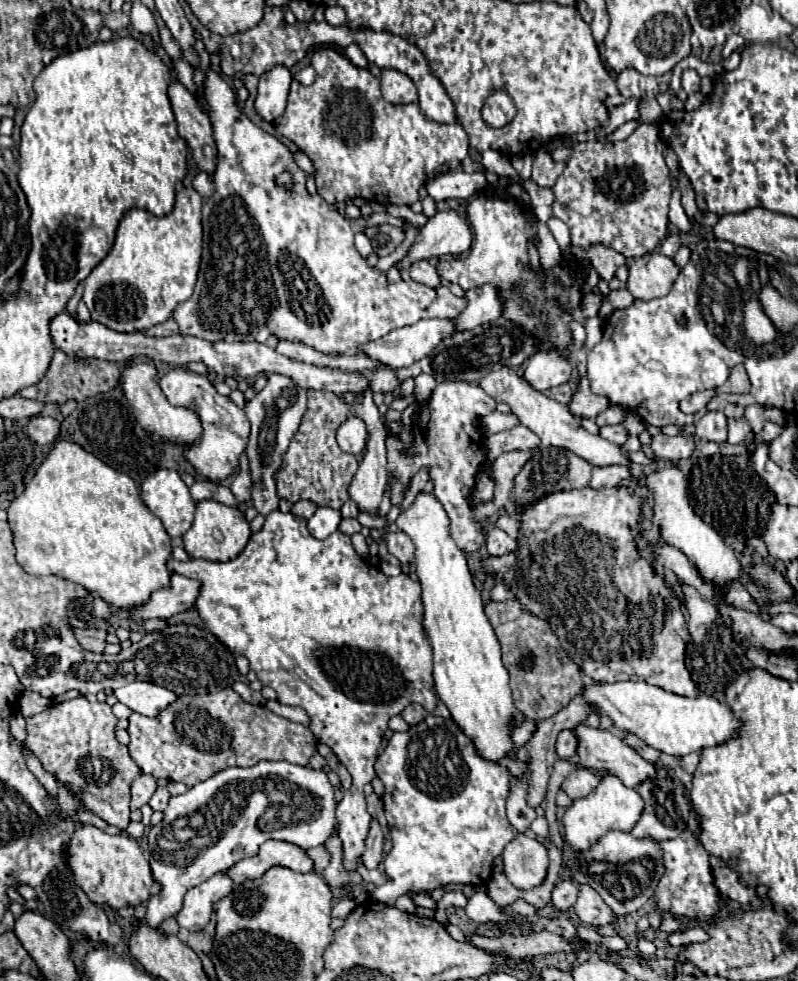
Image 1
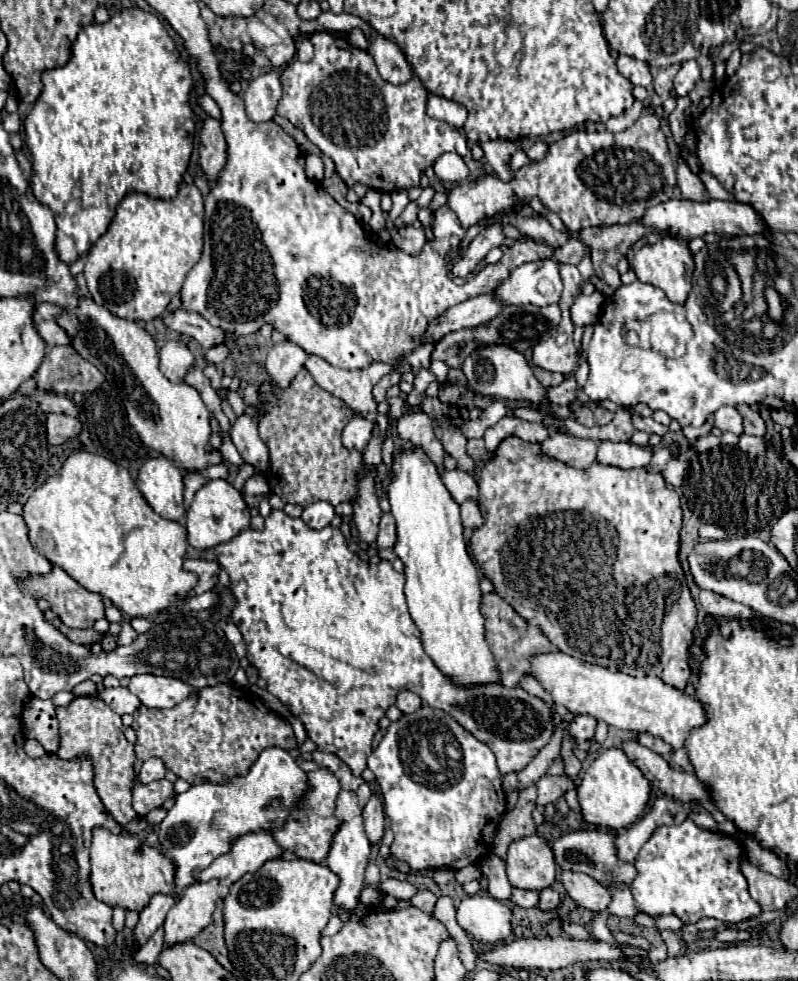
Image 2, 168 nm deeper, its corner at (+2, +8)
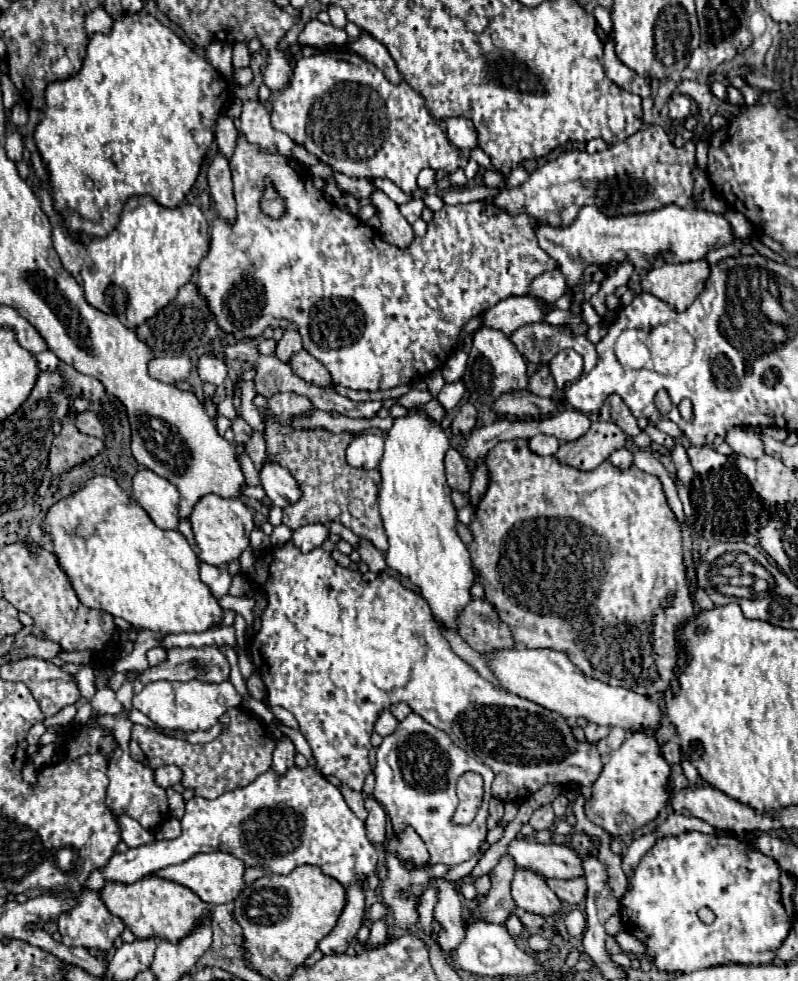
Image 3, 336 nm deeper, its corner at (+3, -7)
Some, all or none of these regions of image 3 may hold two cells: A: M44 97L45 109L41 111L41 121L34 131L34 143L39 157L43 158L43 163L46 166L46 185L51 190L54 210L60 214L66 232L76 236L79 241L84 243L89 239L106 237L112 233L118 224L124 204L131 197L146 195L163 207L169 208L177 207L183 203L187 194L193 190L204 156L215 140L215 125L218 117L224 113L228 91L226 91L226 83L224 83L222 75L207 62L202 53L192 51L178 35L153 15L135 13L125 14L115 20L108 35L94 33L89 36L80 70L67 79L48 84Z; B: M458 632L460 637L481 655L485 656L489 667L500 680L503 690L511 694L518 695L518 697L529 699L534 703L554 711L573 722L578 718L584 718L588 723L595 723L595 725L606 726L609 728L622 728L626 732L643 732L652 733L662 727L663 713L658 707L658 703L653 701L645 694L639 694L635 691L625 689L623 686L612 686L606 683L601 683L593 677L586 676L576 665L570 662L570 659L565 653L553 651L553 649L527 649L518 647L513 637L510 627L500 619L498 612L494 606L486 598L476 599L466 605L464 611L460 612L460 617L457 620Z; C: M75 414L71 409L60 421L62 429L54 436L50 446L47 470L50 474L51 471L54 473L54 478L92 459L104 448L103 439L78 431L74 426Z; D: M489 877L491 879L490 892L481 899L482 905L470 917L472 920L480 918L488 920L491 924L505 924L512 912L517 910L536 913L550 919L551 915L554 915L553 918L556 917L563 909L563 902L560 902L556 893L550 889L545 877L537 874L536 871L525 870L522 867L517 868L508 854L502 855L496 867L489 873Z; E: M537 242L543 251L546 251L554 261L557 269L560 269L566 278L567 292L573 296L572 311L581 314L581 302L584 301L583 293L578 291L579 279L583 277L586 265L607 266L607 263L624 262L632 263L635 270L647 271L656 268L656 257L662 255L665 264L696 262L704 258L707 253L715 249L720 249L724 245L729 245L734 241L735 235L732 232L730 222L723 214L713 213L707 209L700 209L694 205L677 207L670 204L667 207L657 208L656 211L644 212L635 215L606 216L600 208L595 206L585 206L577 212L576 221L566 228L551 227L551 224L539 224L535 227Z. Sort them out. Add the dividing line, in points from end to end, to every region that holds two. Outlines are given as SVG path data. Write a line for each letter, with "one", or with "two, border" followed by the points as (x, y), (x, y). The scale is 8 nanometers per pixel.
A: one
B: two, border (517, 647), (495, 650), (484, 655)
C: one
D: two, border (516, 867), (511, 878), (510, 893), (517, 909)
E: one

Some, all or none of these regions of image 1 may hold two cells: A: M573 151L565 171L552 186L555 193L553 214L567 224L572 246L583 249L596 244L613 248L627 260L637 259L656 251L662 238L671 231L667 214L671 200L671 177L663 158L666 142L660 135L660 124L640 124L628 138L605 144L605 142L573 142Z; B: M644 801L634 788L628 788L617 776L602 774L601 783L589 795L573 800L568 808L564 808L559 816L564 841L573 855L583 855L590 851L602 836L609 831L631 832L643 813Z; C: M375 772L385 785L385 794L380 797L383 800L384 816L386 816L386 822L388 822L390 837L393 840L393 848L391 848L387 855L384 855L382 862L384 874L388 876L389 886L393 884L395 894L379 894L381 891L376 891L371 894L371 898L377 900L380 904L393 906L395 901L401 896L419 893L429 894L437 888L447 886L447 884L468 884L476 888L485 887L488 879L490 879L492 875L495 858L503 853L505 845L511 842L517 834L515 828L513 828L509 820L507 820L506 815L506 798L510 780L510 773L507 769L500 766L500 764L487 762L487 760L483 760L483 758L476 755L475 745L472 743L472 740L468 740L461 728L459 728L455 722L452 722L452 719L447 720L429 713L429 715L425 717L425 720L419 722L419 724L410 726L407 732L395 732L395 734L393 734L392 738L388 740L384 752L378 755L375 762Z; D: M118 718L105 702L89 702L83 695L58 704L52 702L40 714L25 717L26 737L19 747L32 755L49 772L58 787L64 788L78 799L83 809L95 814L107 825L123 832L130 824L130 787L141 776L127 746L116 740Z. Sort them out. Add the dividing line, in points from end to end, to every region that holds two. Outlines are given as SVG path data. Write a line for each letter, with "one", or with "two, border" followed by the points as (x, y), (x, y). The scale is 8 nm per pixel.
A: one
B: one
C: one
D: one

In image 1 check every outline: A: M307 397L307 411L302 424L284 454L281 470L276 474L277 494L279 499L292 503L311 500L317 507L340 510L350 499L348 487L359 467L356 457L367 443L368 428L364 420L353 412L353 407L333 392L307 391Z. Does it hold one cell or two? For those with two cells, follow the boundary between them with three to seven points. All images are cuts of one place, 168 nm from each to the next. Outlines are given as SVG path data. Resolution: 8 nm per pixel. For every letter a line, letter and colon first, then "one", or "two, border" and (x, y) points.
A: two, border (353, 412), (336, 429), (335, 438), (337, 444), (344, 451), (351, 453), (355, 457)

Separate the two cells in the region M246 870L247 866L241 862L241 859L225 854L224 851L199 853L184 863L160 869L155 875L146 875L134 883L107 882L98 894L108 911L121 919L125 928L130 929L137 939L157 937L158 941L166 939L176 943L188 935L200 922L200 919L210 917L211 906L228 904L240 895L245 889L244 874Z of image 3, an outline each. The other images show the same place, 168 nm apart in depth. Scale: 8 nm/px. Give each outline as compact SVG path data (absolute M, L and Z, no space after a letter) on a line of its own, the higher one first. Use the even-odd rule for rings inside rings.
M213 851L210 853L199 853L199 855L194 855L194 857L184 861L184 863L165 867L165 869L160 869L155 874L158 877L162 877L162 879L168 879L168 881L174 881L174 883L188 887L204 903L211 907L228 904L240 895L245 889L244 874L246 870L247 866L241 862L241 859L237 859L234 855L225 854L224 851Z
M156 874L146 875L134 883L107 882L98 894L108 911L121 919L137 939L157 937L158 941L166 939L176 943L188 935L200 919L210 917L209 905L196 893Z

